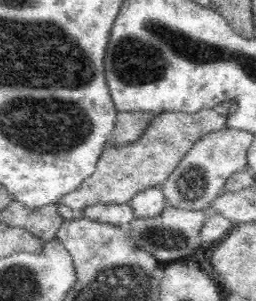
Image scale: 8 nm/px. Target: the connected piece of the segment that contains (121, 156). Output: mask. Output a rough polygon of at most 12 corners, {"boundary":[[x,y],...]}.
{"boundary":[[214,109],[165,111],[143,136],[105,148],[95,172],[61,203],[74,211],[130,202],[162,185],[202,136]]}

